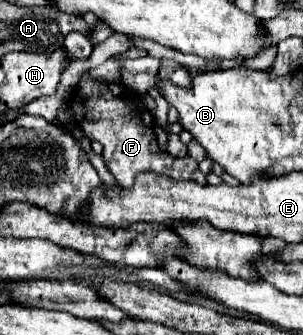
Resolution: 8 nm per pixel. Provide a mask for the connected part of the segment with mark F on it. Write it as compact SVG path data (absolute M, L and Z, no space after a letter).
M84 74L82 80L78 82L74 102L70 104L70 108L78 122L86 120L86 136L90 140L98 140L104 146L102 158L106 160L108 170L114 174L116 182L122 188L132 188L136 176L142 172L156 172L172 180L192 180L198 184L208 184L206 174L200 172L198 162L194 158L190 158L189 155L176 158L158 148L152 128L154 126L152 114L142 106L140 96L132 94L128 88L124 88L124 84L116 82L100 84Z

